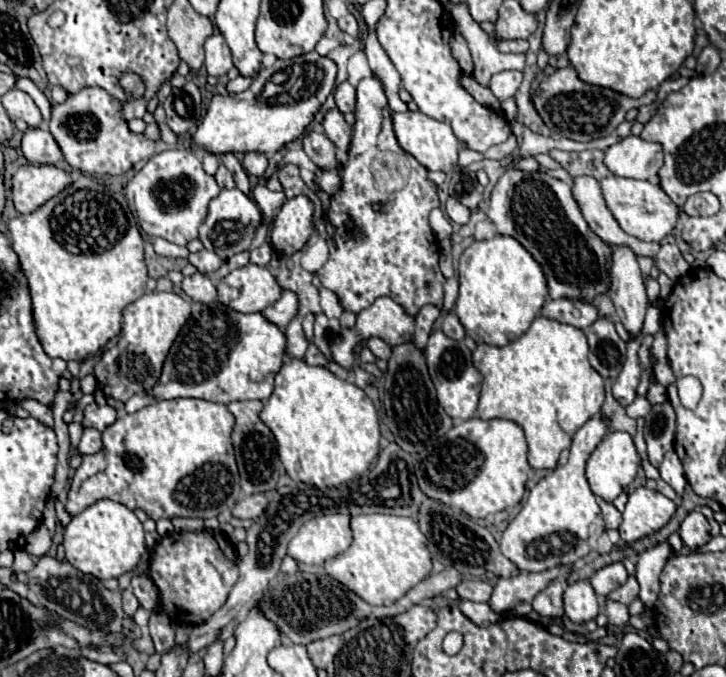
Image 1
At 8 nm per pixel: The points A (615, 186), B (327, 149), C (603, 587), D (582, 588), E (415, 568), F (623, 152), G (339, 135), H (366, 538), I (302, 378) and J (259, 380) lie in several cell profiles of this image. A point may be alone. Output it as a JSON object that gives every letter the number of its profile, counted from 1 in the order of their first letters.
{"A":1,"B":2,"C":3,"D":4,"E":5,"F":6,"G":7,"H":5,"I":8,"J":9}

